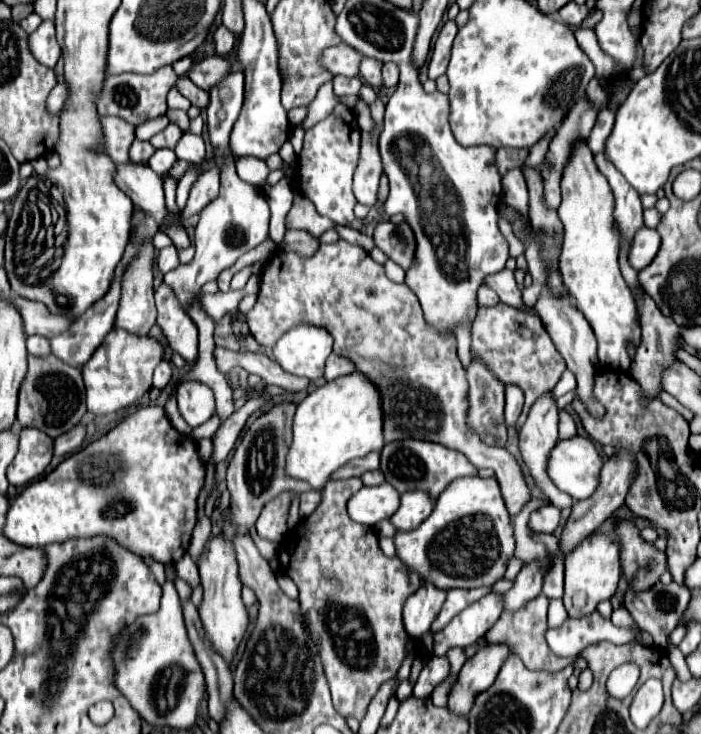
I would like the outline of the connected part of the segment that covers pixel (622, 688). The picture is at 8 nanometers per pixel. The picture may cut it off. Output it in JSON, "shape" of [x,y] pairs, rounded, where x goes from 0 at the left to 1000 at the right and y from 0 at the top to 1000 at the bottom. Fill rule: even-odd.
{"shape":[[[894,902],[872,916],[866,926],[866,940],[874,951],[892,951],[894,946],[903,943],[909,926],[912,926],[912,907],[903,902]]]}

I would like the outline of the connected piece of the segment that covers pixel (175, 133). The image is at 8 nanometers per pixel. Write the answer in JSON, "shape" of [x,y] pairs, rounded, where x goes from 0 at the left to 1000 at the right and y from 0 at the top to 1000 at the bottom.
{"shape":[[[241,169],[235,177],[230,177],[227,183],[221,183],[213,193],[221,199],[221,202],[250,202],[250,196],[252,196],[252,191],[258,188],[258,177],[255,177],[255,172],[247,172],[247,169]]]}

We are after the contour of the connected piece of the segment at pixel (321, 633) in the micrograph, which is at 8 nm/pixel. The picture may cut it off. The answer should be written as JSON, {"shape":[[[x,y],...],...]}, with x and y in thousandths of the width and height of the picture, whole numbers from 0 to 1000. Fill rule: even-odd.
{"shape":[[[495,651],[495,654],[475,654],[458,670],[458,687],[449,698],[429,708],[418,722],[415,730],[409,725],[407,736],[401,738],[398,749],[398,768],[404,766],[404,779],[424,796],[427,801],[427,823],[432,845],[444,861],[444,869],[452,875],[458,905],[472,937],[475,962],[486,975],[506,975],[515,978],[524,973],[524,962],[541,937],[563,924],[569,907],[581,894],[581,875],[583,866],[575,856],[572,831],[581,815],[595,807],[601,798],[601,787],[586,779],[566,757],[552,760],[541,749],[538,728],[532,719],[504,711],[495,703],[495,681],[518,662],[515,651]]]}

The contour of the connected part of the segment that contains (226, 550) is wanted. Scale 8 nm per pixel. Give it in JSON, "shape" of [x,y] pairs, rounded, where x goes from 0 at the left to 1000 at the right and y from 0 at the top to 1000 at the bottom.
{"shape":[[[307,730],[298,736],[281,763],[281,774],[287,782],[287,796],[290,796],[290,823],[284,828],[284,842],[290,847],[290,861],[301,883],[324,902],[330,910],[335,888],[352,861],[355,853],[355,839],[352,828],[344,820],[344,790],[338,782],[338,763],[332,760],[332,747],[318,738],[318,730]]]}

